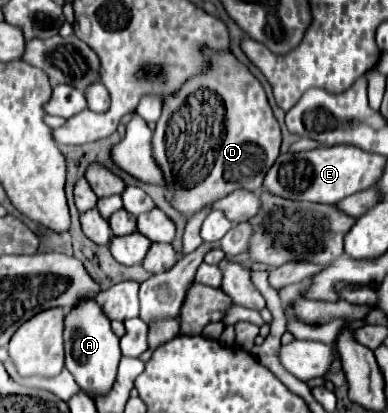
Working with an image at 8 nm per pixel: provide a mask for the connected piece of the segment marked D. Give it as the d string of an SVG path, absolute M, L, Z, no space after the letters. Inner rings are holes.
M220 52L212 56L212 66L204 76L188 80L176 96L164 100L164 110L154 130L152 148L156 162L164 172L168 190L174 196L172 206L184 214L192 214L234 190L258 192L268 168L278 158L280 142L280 124L272 114L262 84L242 62L236 60L232 52Z

